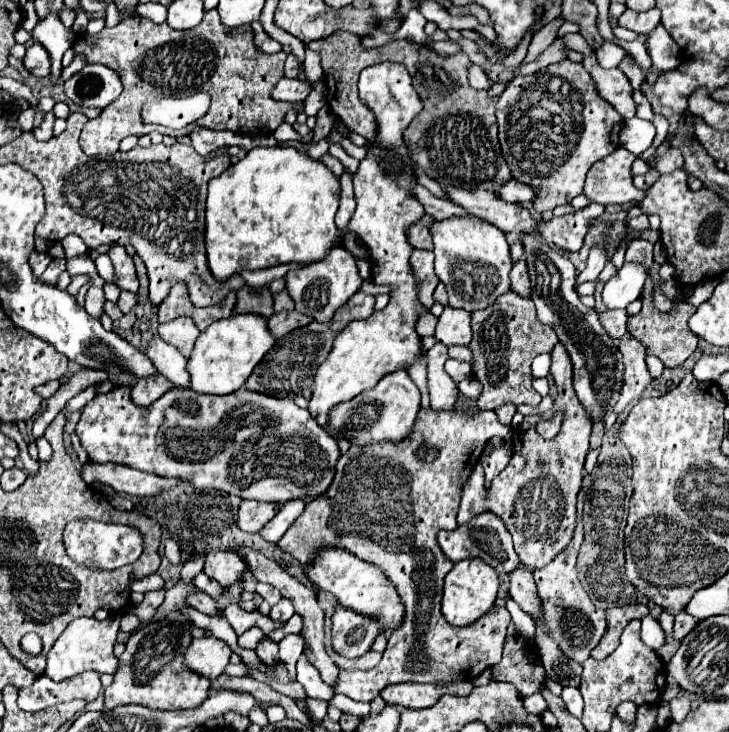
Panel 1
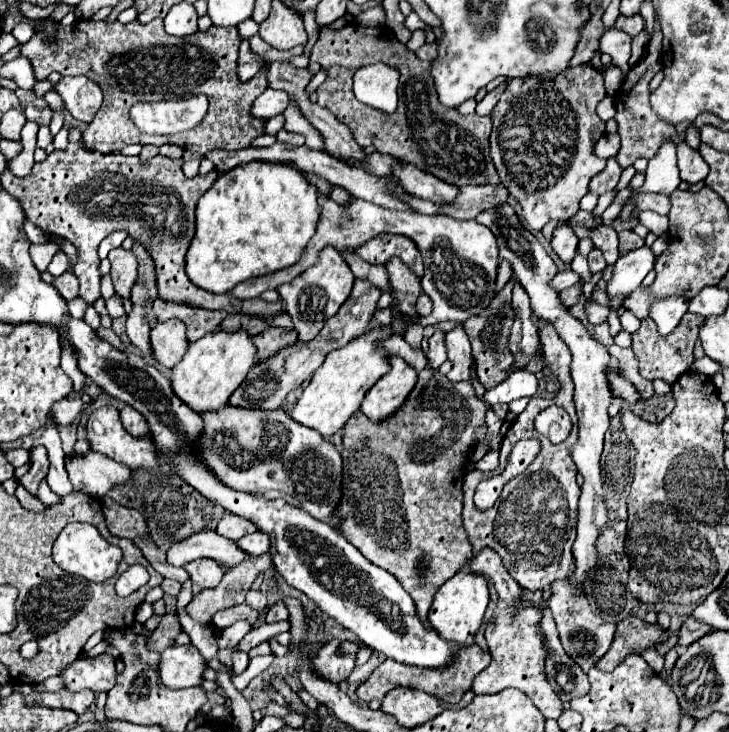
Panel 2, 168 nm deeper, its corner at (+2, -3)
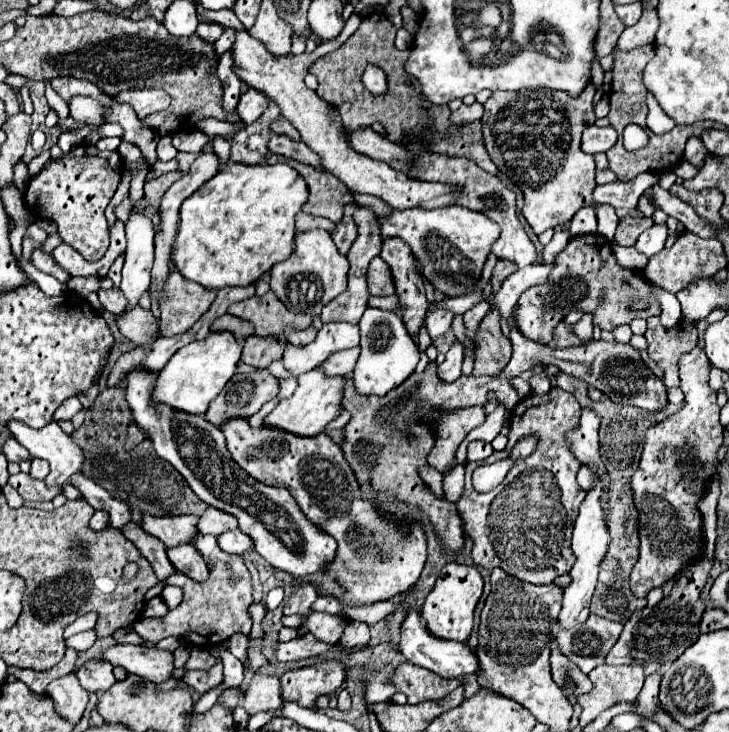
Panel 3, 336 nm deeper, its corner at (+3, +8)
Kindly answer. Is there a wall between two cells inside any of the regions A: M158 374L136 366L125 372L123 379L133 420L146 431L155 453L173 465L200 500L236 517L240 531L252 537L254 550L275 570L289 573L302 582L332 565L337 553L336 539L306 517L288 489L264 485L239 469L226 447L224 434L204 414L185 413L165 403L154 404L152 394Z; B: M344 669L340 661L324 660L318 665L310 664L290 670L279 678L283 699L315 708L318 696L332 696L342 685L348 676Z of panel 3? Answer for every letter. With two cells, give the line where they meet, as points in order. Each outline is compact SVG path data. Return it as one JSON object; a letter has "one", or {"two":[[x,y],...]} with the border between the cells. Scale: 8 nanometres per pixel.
{"A":"one","B":"one"}

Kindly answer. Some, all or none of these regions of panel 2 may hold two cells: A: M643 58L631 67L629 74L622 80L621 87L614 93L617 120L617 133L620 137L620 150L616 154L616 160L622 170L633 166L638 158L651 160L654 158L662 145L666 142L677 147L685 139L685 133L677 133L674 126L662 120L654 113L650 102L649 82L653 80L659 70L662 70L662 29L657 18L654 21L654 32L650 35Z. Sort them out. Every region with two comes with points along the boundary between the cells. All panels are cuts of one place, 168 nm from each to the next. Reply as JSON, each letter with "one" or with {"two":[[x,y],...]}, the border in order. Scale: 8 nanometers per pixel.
{"A":"one"}

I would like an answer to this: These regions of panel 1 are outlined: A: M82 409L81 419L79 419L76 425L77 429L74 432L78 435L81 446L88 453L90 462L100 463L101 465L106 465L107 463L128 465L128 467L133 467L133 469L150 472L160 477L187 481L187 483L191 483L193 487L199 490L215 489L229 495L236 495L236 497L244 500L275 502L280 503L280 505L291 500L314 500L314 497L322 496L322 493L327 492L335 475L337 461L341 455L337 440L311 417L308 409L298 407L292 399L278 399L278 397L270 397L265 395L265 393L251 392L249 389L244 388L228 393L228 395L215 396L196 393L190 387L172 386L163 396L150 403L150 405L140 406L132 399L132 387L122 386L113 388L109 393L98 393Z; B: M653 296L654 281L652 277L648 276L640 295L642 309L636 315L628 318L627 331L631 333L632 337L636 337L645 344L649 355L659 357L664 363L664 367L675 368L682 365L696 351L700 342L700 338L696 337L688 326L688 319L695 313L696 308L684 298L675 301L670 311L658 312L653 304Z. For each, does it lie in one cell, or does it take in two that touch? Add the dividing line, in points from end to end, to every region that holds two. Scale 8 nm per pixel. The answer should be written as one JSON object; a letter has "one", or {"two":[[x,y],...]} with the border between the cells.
{"A":"one","B":"one"}

